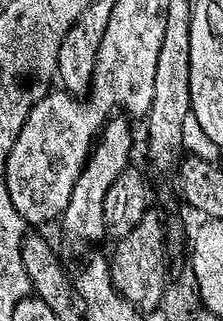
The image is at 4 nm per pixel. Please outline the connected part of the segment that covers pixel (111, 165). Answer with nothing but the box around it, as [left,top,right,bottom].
[62,119,131,240]

